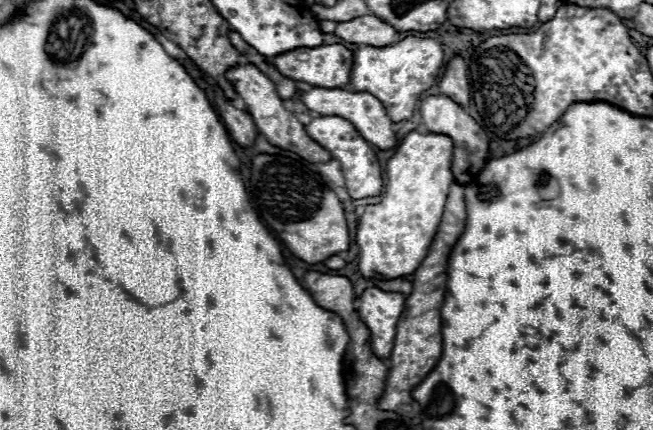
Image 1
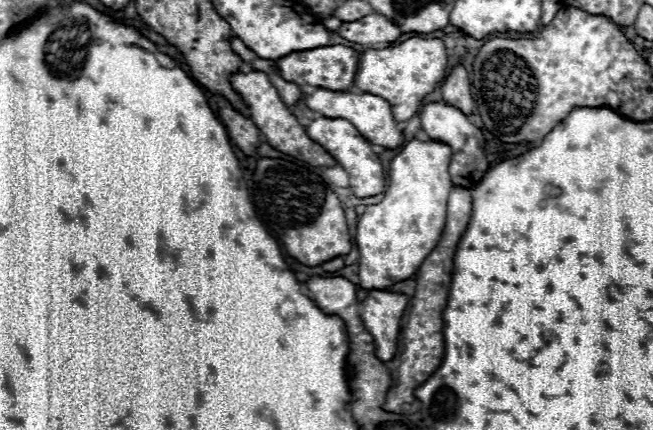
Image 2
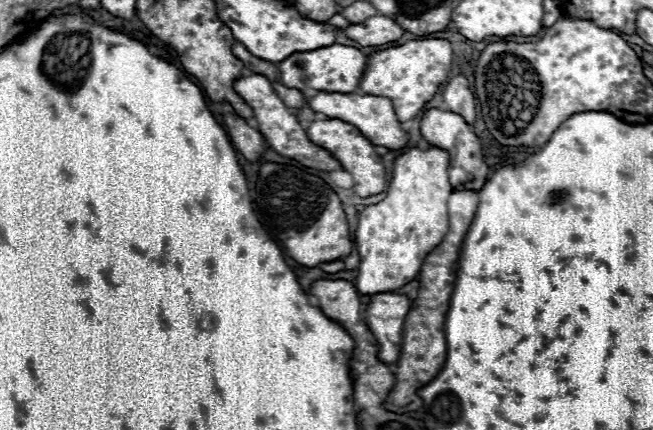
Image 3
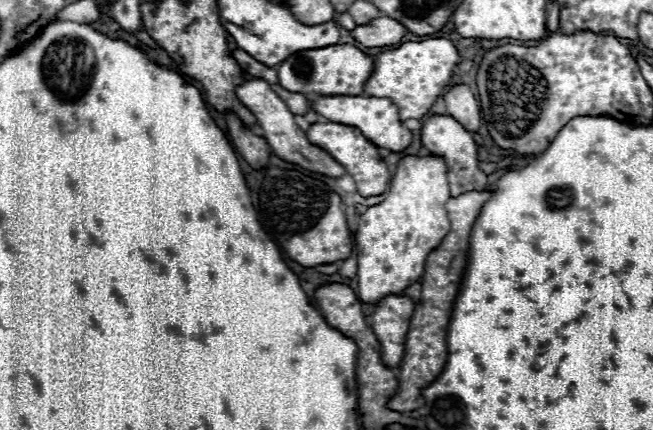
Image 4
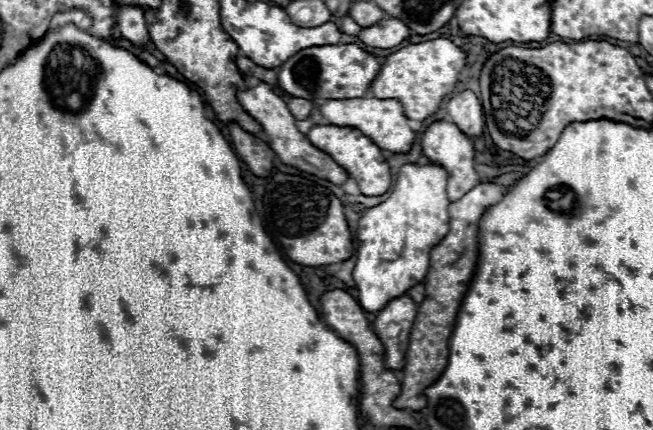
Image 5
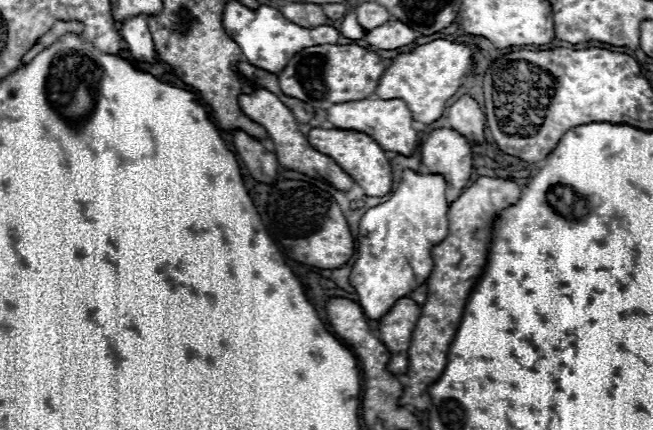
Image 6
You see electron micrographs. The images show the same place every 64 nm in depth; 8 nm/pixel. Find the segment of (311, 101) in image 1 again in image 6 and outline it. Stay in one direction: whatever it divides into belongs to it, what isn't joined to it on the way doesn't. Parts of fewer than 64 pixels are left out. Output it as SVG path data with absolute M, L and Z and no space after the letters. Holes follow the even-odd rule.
M394 98L394 100L354 100L354 102L340 102L334 104L326 110L328 120L342 130L362 130L364 134L370 134L370 138L374 138L378 142L378 146L382 146L384 150L396 152L396 154L404 154L410 156L416 146L418 146L418 132L412 128L412 114L408 110L408 106Z

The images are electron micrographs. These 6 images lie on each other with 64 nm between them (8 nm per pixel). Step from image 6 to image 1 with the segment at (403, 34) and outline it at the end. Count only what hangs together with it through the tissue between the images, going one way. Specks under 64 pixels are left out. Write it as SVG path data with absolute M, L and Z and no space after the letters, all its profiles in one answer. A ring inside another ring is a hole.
M366 14L348 22L338 22L334 34L350 44L368 44L380 48L392 44L396 30L390 24L378 20L376 16Z

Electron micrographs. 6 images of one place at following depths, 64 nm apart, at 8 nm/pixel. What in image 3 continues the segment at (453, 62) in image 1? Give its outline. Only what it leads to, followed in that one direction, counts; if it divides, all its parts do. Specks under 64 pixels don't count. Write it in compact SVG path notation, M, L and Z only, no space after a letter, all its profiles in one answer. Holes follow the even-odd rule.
M456 74L442 90L444 102L448 110L454 110L460 114L468 124L474 124L476 120L476 100L470 90L470 82L464 74Z

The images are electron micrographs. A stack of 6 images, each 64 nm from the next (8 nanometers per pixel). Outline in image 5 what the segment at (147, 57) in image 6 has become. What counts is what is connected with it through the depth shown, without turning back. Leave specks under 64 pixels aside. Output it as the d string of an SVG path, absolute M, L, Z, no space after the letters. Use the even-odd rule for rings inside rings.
M120 6L116 14L116 26L120 34L134 44L144 44L148 40L144 10L138 6Z

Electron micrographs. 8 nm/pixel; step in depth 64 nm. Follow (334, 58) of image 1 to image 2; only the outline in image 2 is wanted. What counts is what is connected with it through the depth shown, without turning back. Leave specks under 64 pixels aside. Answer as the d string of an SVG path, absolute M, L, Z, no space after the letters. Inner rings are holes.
M334 44L334 46L320 46L314 50L290 52L288 56L278 58L276 62L278 62L278 70L280 70L282 78L286 78L286 82L294 82L298 86L310 84L310 86L326 88L326 90L348 90L354 84L358 52L348 46Z

